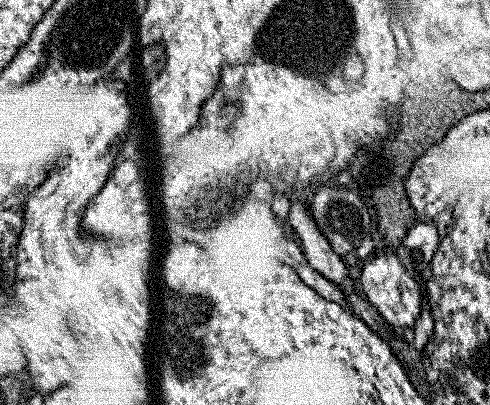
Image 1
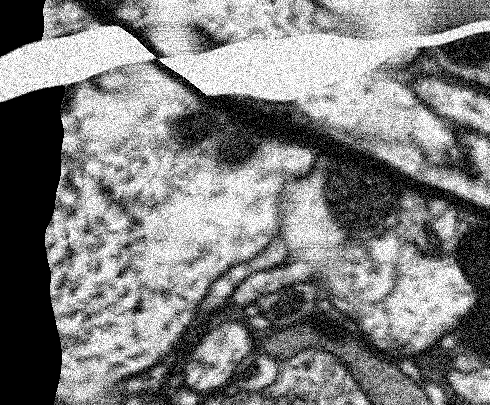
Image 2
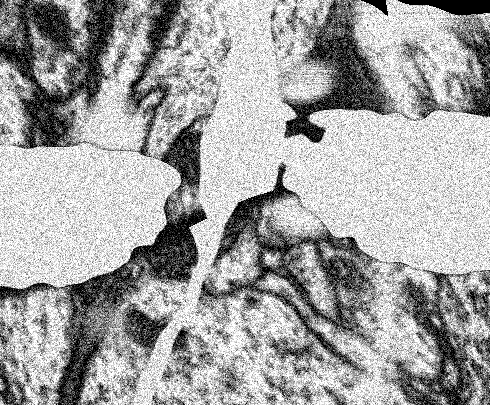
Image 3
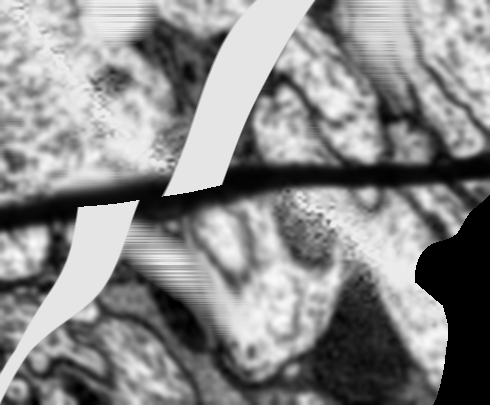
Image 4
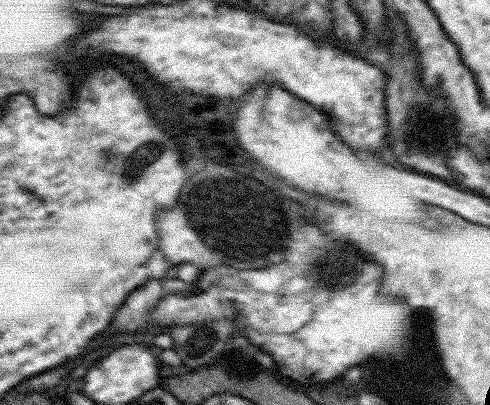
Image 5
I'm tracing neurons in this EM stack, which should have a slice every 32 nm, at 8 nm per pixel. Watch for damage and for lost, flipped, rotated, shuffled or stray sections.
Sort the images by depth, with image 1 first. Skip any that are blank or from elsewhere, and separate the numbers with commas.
1, 2, 5, 3, 4

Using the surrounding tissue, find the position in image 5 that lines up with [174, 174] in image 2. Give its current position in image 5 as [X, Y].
[92, 187]

